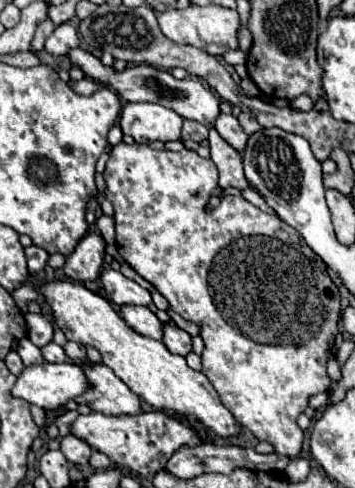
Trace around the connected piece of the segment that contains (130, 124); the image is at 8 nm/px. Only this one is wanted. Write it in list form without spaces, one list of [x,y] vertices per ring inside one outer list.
[[[126,103],[120,115],[124,135],[132,135],[136,143],[176,141],[182,131],[182,117],[158,103]]]

